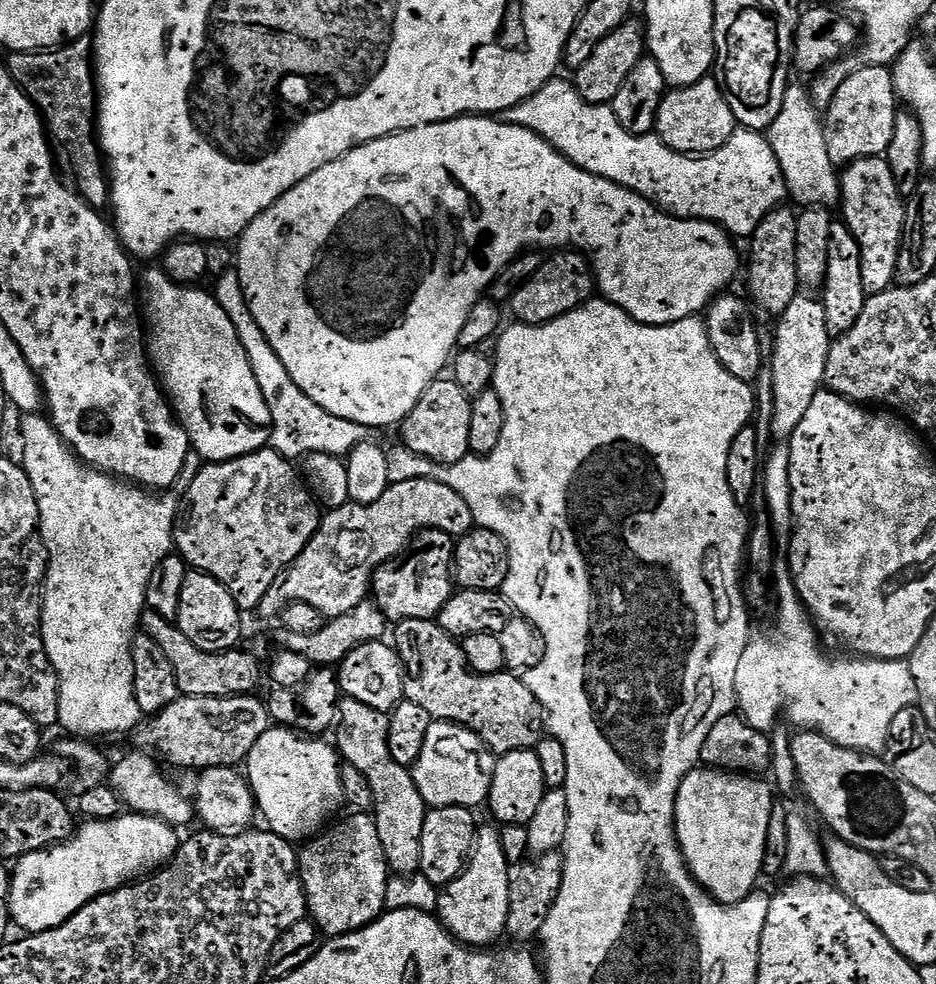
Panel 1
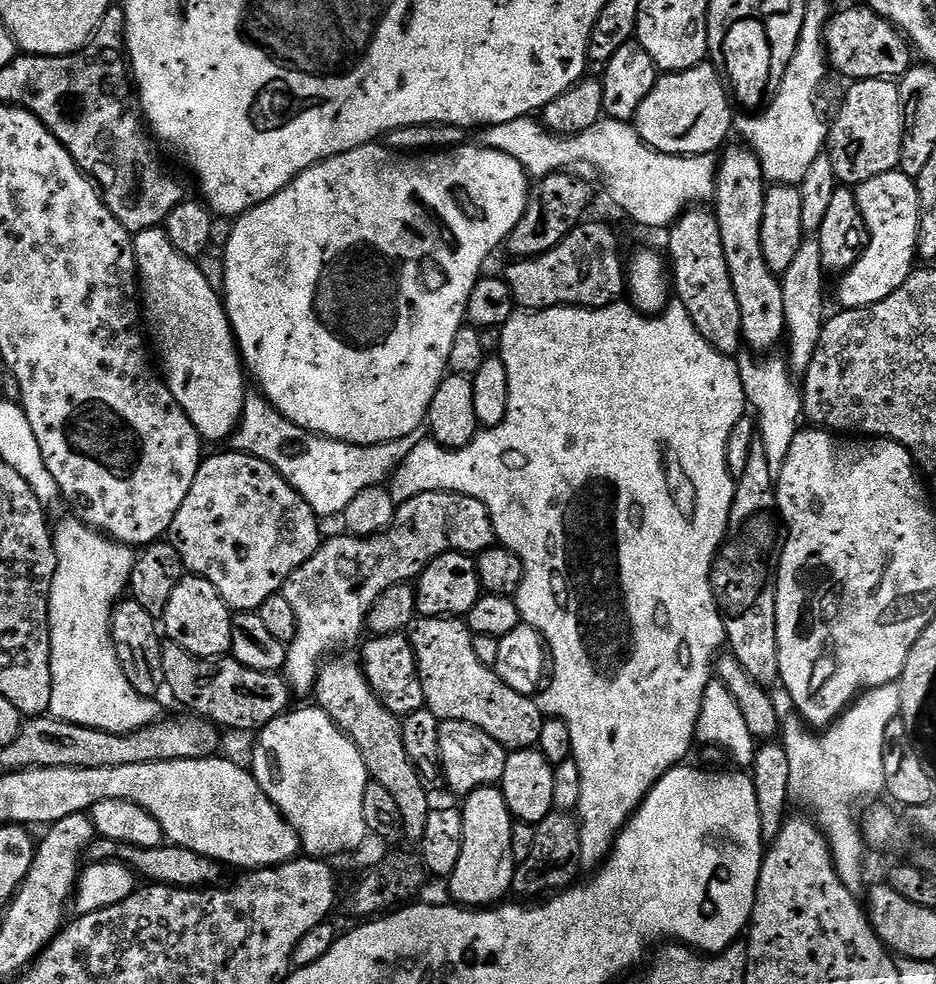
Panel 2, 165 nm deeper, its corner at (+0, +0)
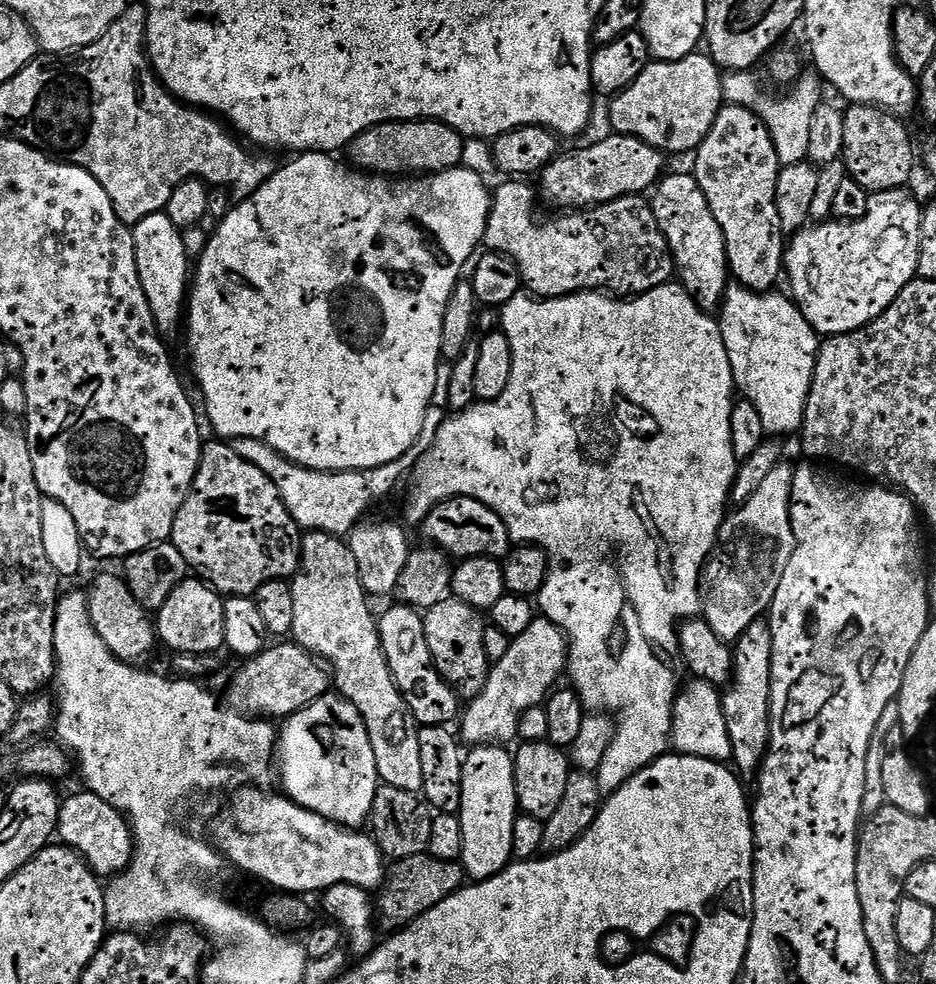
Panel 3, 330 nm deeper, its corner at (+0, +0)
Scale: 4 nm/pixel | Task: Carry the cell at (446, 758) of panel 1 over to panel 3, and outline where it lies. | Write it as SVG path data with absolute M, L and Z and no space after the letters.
M543 618L530 622L529 628L513 639L510 650L506 650L506 658L491 665L486 686L471 701L472 708L463 709L458 727L463 743L468 746L511 745L511 740L520 736L520 720L524 712L541 707L547 701L553 689L561 683L560 675L565 675L567 663L568 638L563 630Z

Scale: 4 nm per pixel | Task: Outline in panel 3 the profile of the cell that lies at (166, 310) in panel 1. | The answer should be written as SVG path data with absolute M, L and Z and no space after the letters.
M167 211L155 212L142 222L138 222L132 228L134 238L134 250L138 262L138 278L142 282L142 290L146 290L146 302L150 302L150 310L154 314L154 322L161 333L181 331L182 313L186 308L186 297L190 291L190 257L186 254L186 246L183 245L183 231L174 222L170 222Z

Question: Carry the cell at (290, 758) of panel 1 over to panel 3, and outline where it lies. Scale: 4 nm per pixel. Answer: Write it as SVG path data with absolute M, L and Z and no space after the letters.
M339 694L322 696L283 721L278 732L278 768L279 764L280 780L285 788L283 791L295 804L302 805L306 810L330 822L353 830L359 829L360 823L363 820L365 823L371 817L378 777L374 750L370 746L370 734L366 734L362 714L358 714L354 705L348 700L343 700Z

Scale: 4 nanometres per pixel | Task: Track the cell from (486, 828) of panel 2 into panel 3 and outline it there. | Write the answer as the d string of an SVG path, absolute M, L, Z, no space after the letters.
M486 744L473 747L464 757L462 802L458 813L462 822L462 854L459 861L465 873L476 882L497 876L513 859L512 843L518 805L514 756L508 751L504 746Z

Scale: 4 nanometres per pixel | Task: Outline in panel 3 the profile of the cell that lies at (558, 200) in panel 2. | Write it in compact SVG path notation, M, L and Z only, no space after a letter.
M611 133L594 144L557 155L540 174L540 198L556 210L583 210L618 197L641 195L661 179L665 171L664 160L661 150L641 139L624 133Z

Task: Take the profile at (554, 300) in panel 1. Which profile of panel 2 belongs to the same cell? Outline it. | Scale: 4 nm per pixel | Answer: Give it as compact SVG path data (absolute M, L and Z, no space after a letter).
M581 223L573 228L564 240L558 242L549 252L528 259L513 259L509 268L502 272L504 281L510 286L517 305L524 310L541 308L604 308L619 301L626 292L626 260L620 257L620 240L612 228L604 224Z

